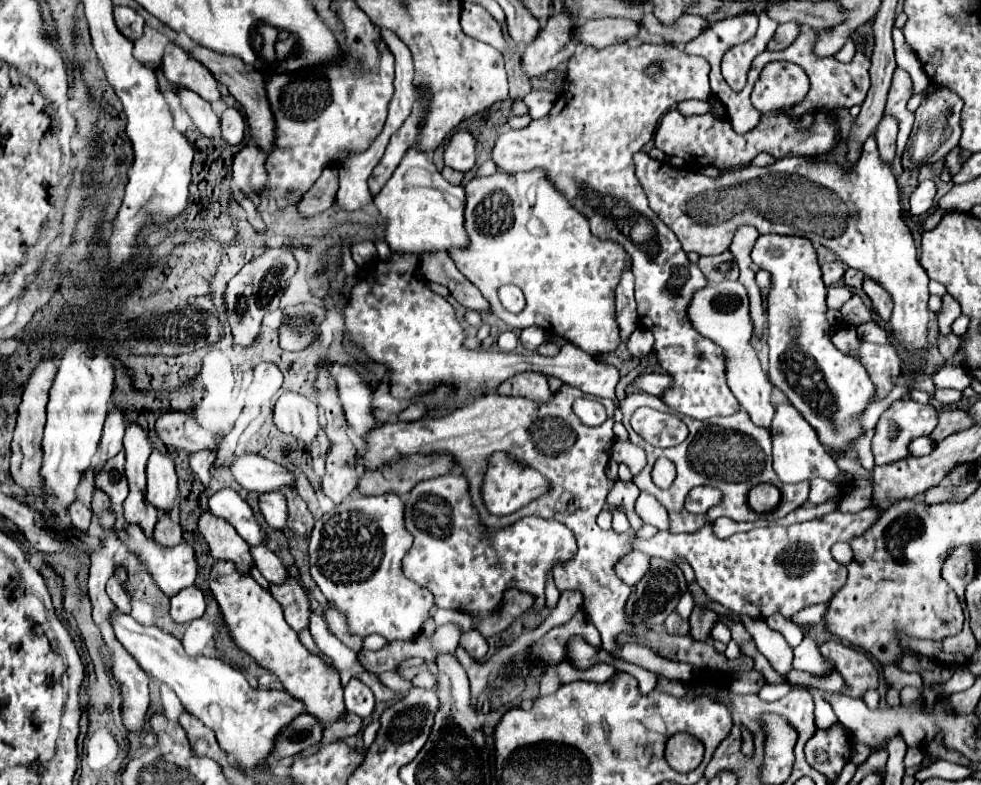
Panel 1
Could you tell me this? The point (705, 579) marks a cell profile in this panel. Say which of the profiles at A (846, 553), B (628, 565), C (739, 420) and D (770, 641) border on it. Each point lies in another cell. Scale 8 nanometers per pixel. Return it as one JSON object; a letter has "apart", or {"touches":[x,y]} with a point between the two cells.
{"A":{"touches":[833,556]},"B":{"touches":[643,552]},"C":{"touches":[688,532]},"D":{"touches":[751,617]}}

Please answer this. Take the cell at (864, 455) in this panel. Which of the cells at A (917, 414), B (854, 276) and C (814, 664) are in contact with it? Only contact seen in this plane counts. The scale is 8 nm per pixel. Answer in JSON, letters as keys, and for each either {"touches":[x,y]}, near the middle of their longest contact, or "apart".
{"A":{"touches":[871,446]},"B":"apart","C":"apart"}

